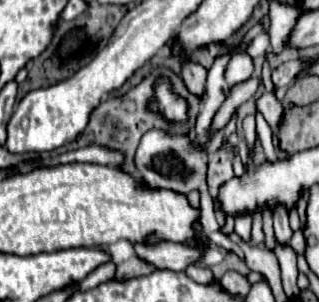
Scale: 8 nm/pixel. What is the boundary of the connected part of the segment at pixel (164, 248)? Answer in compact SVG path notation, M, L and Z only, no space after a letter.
M199 226L199 232L195 232L193 246L183 242L159 242L155 246L135 244L135 250L145 262L155 264L161 270L185 270L189 264L195 264L203 258L207 246L209 246L209 238Z

